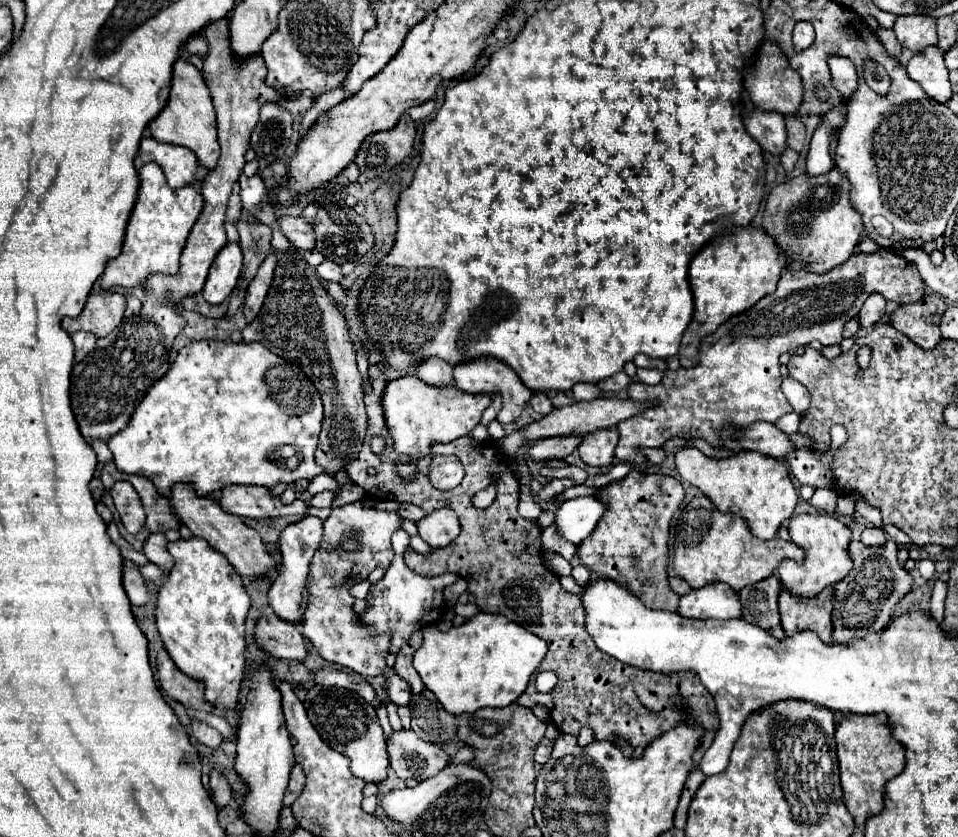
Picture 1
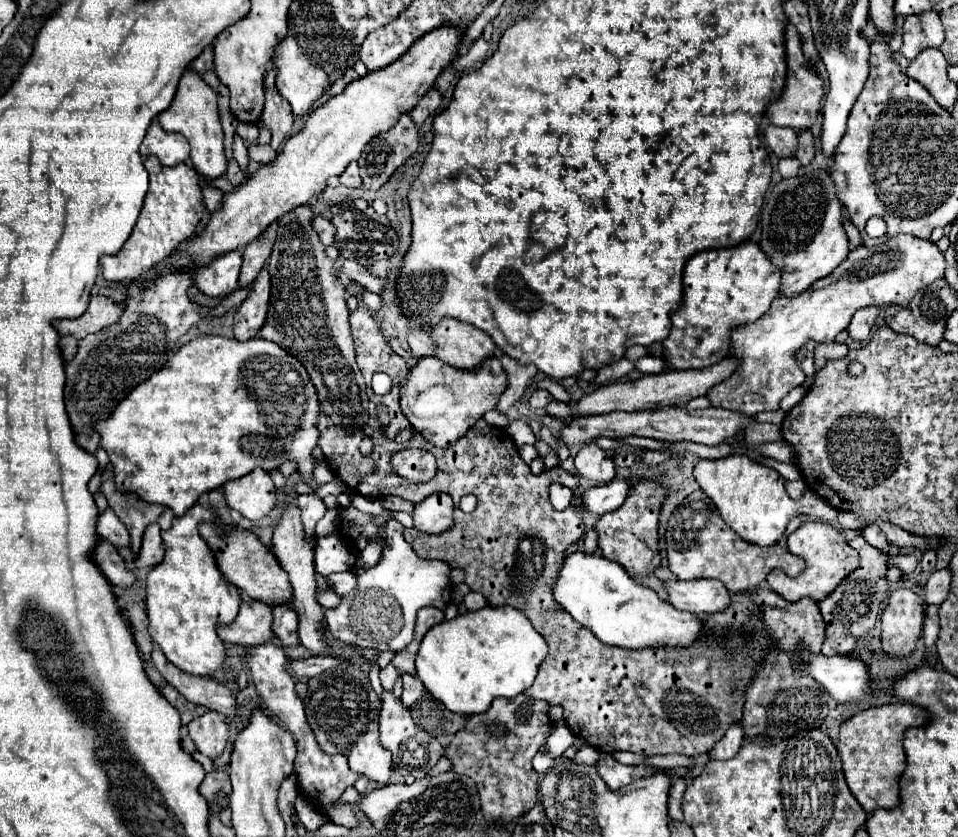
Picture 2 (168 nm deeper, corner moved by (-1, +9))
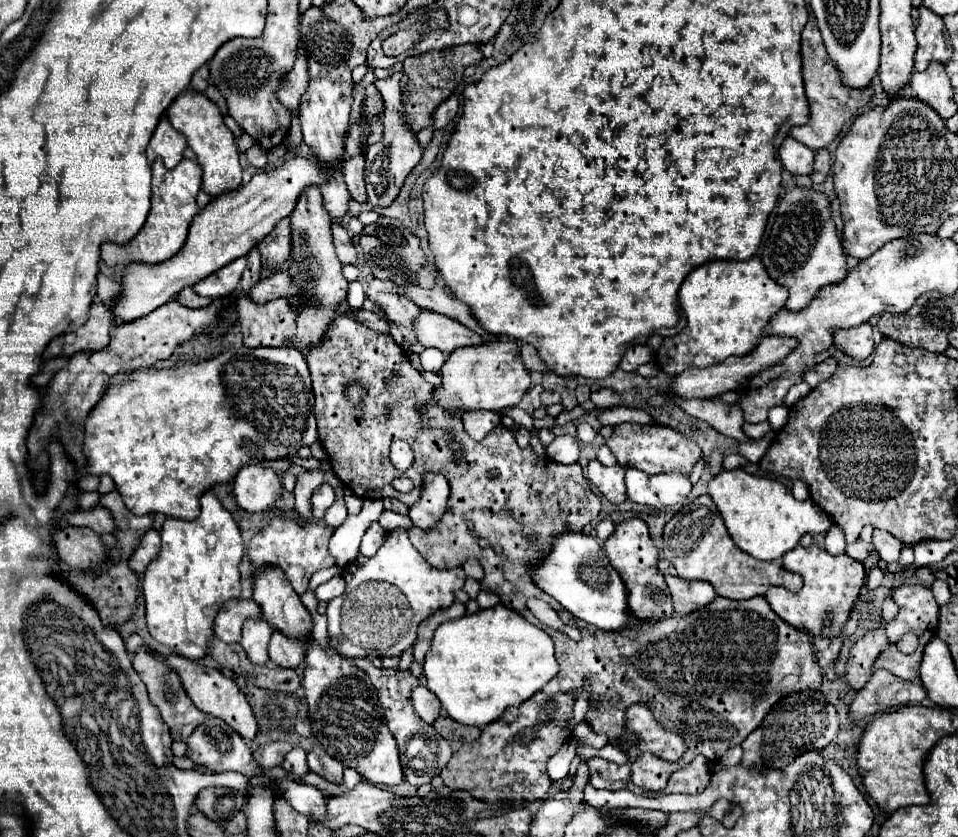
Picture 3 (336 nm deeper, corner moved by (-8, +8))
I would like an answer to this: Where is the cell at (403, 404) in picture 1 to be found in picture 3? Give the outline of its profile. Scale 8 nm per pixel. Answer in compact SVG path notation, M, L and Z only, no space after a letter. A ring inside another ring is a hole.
M489 340L481 346L453 350L441 368L441 386L431 394L431 402L445 412L463 414L473 410L499 412L517 406L529 388L531 378L519 358L519 344L515 340Z

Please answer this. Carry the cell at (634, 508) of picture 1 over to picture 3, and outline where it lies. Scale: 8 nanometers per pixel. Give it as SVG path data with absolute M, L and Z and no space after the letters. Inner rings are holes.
M633 516L621 524L615 526L615 532L605 542L605 554L611 562L611 566L619 572L619 576L625 580L627 598L629 598L629 610L639 620L663 620L673 616L673 604L671 594L667 590L665 578L657 568L659 562L659 550L653 544L649 536L649 526L643 518Z

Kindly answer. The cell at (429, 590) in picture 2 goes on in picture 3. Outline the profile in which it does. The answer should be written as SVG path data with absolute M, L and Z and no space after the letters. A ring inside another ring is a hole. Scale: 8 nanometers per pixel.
M397 528L387 534L385 544L379 548L375 556L357 556L351 564L347 564L343 568L343 578L347 582L347 590L341 596L329 600L327 604L331 646L349 658L393 658L401 656L407 648L413 646L417 638L417 626L421 620L425 620L441 608L449 608L449 604L455 602L455 590L463 586L465 572L463 568L433 568L409 542L407 532Z

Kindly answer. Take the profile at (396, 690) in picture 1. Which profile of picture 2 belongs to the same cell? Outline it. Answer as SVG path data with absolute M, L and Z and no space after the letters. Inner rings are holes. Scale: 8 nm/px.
M402 675L402 681L404 681L404 691L402 691L402 703L406 707L412 707L424 693L424 685L418 677L414 675Z

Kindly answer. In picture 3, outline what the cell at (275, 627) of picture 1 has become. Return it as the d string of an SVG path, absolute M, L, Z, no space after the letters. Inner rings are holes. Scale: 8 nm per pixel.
M229 600L215 618L215 636L223 642L239 642L241 626L247 618L263 618L255 600Z

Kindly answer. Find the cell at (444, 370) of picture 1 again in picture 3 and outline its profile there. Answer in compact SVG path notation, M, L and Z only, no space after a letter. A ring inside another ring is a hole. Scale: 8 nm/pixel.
M373 280L367 288L367 296L385 310L389 320L401 324L409 332L415 332L413 320L425 312L423 308L417 308L417 304L413 304L409 298L401 296L391 280Z

